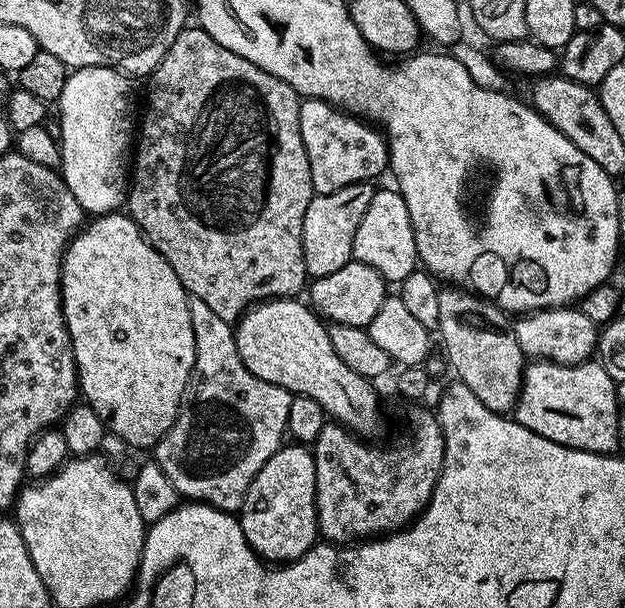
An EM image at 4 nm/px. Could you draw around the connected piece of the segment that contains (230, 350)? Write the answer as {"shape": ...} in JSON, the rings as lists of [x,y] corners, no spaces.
{"shape":[[[188,297],[187,303],[189,320],[193,320],[195,363],[173,428],[169,428],[169,432],[165,432],[163,439],[154,446],[153,458],[184,499],[202,502],[204,506],[216,506],[218,510],[235,512],[242,507],[253,476],[257,476],[265,460],[269,460],[269,456],[273,456],[284,445],[289,404],[293,395],[277,384],[269,384],[269,380],[253,376],[253,372],[245,368],[237,352],[232,323],[221,320],[221,316],[210,310],[205,300]]]}

